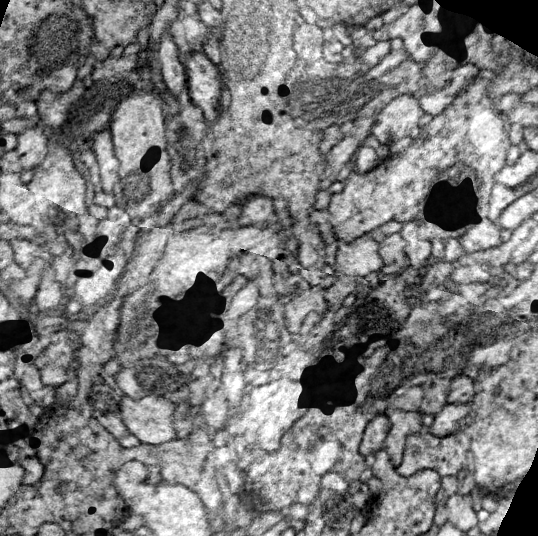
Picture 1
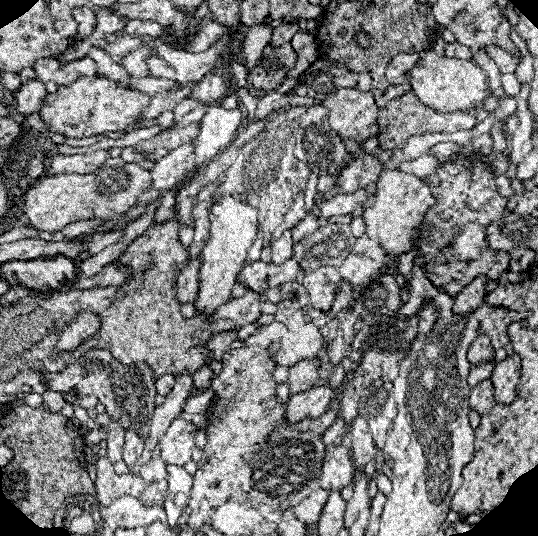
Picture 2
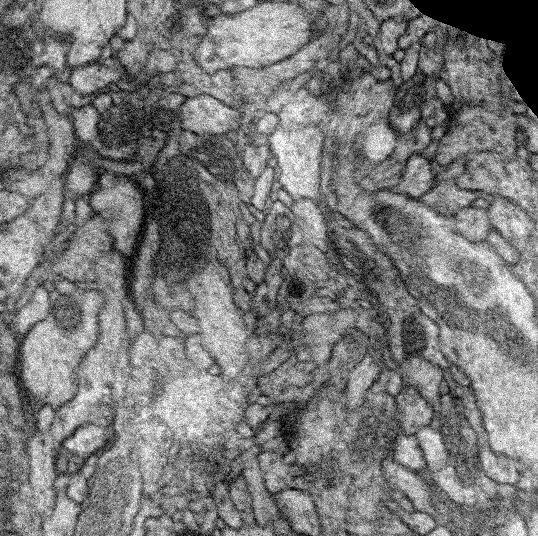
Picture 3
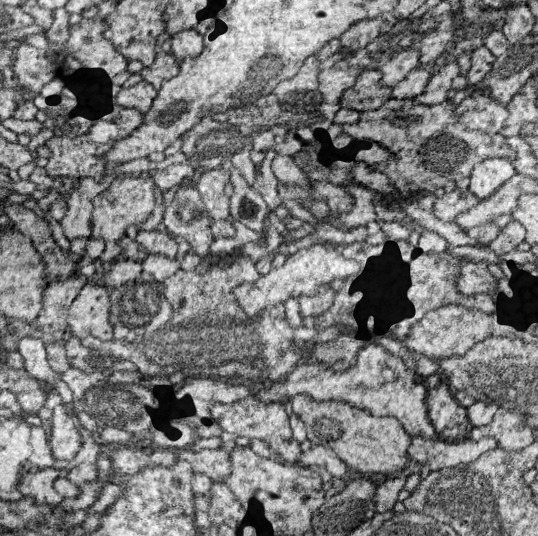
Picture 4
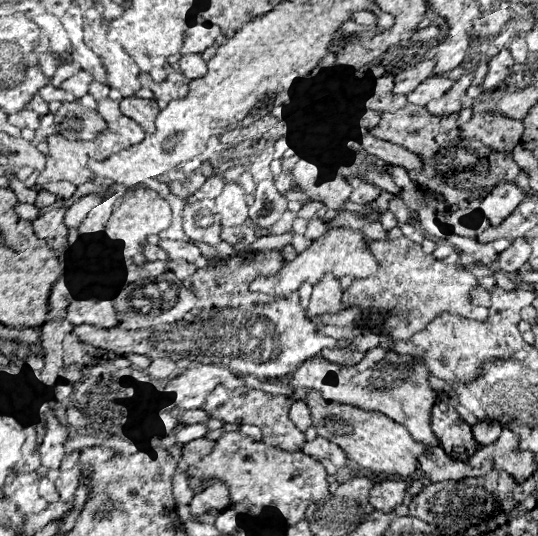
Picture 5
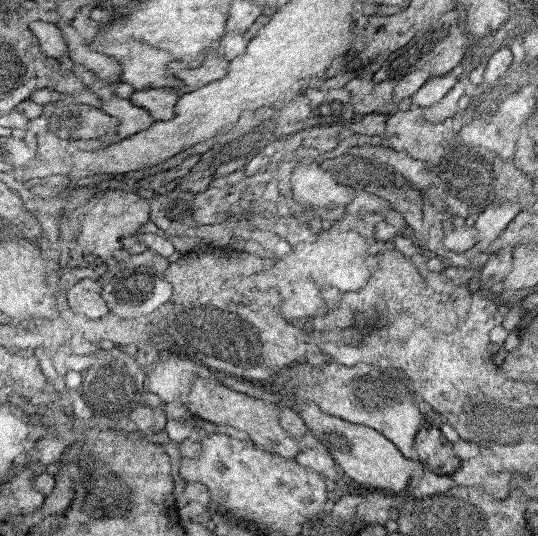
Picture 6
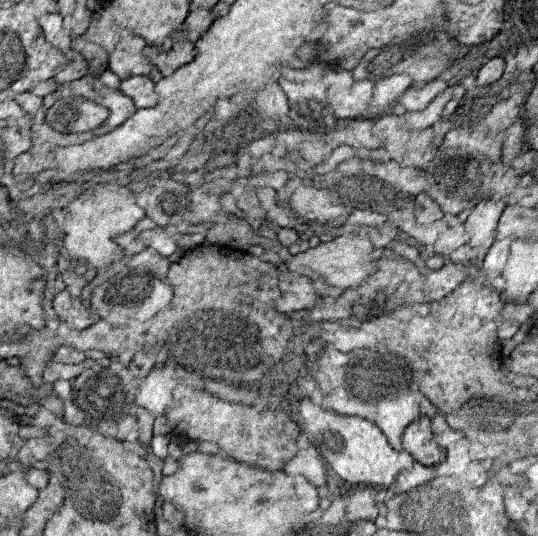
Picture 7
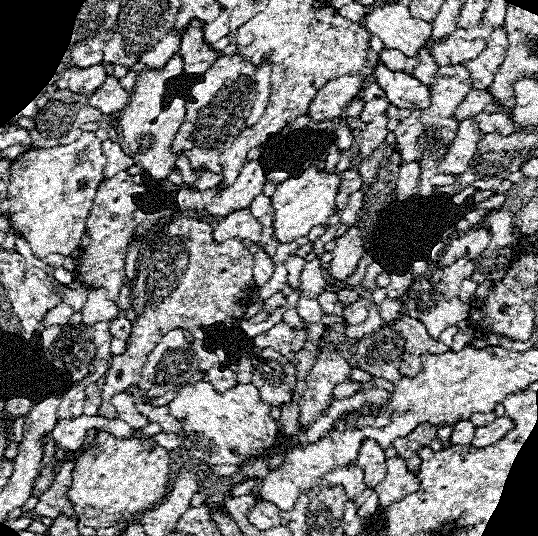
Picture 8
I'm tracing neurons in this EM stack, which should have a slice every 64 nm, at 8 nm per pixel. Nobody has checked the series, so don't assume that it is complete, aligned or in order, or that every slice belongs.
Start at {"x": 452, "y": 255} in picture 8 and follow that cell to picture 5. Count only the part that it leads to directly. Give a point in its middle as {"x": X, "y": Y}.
{"x": 412, "y": 77}

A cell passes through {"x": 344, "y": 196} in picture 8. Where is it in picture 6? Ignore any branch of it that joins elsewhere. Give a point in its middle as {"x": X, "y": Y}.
{"x": 385, "y": 232}

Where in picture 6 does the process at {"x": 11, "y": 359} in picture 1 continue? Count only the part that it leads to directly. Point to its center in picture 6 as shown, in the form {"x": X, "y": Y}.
{"x": 63, "y": 497}

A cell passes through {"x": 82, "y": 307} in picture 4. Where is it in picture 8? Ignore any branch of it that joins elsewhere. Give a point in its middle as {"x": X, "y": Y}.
{"x": 125, "y": 408}

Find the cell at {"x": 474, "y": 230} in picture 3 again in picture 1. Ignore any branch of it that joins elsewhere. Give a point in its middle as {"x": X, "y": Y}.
{"x": 412, "y": 398}

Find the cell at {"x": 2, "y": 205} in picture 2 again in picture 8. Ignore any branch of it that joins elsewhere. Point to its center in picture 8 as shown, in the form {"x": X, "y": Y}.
{"x": 110, "y": 97}

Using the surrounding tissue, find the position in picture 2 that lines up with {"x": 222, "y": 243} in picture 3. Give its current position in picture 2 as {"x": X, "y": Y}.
{"x": 269, "y": 208}

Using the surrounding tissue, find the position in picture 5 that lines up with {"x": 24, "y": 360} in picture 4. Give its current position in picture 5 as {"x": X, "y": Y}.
{"x": 19, "y": 353}

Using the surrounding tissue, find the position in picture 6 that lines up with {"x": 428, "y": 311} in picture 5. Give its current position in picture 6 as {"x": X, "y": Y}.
{"x": 405, "y": 329}

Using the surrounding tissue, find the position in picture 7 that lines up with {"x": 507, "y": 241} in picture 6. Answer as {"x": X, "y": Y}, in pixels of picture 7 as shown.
{"x": 502, "y": 234}

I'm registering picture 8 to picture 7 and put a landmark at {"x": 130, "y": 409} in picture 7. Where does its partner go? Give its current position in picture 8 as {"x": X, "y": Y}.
{"x": 75, "y": 318}

